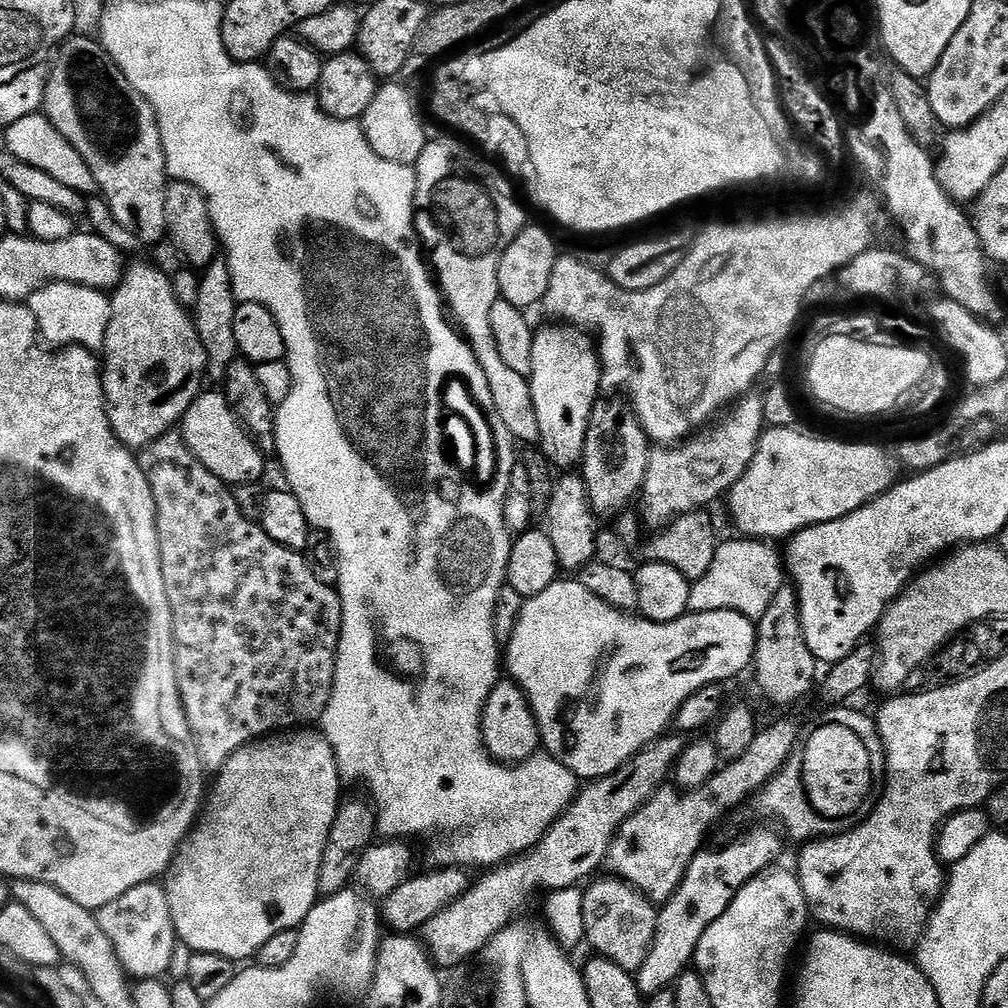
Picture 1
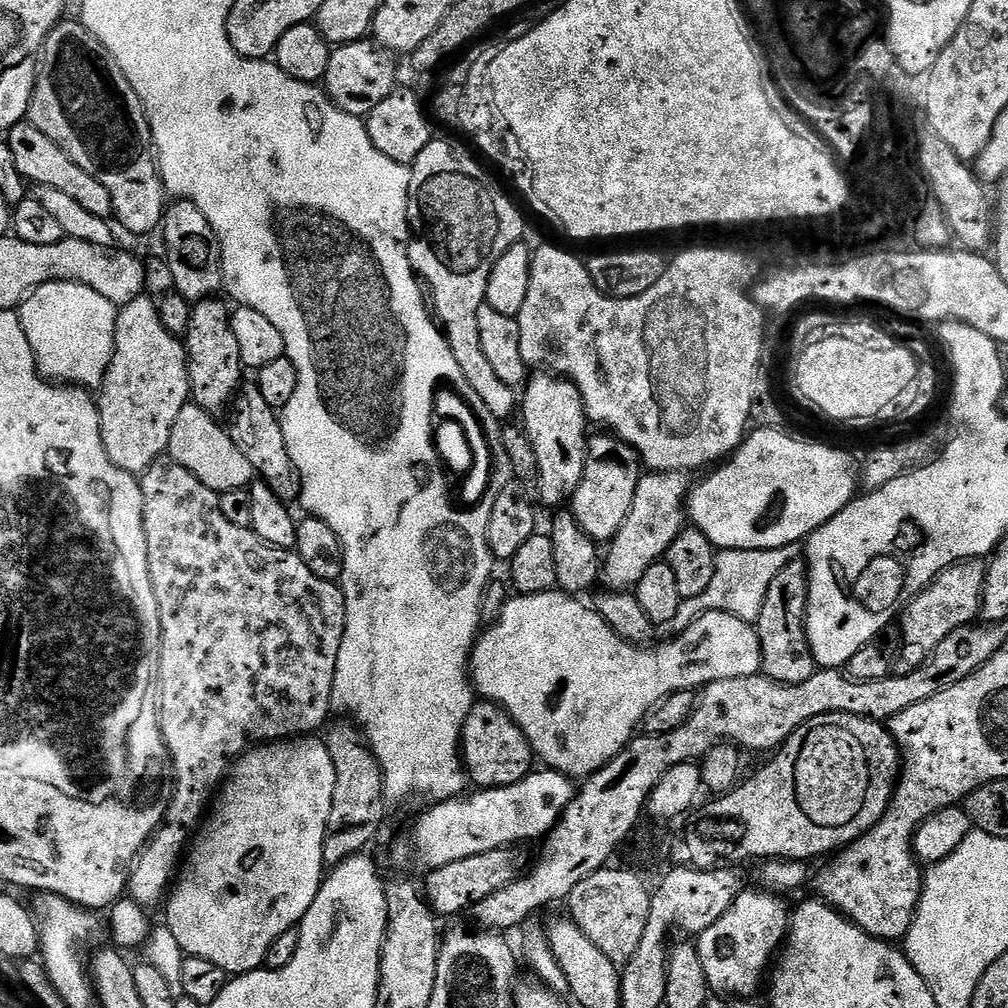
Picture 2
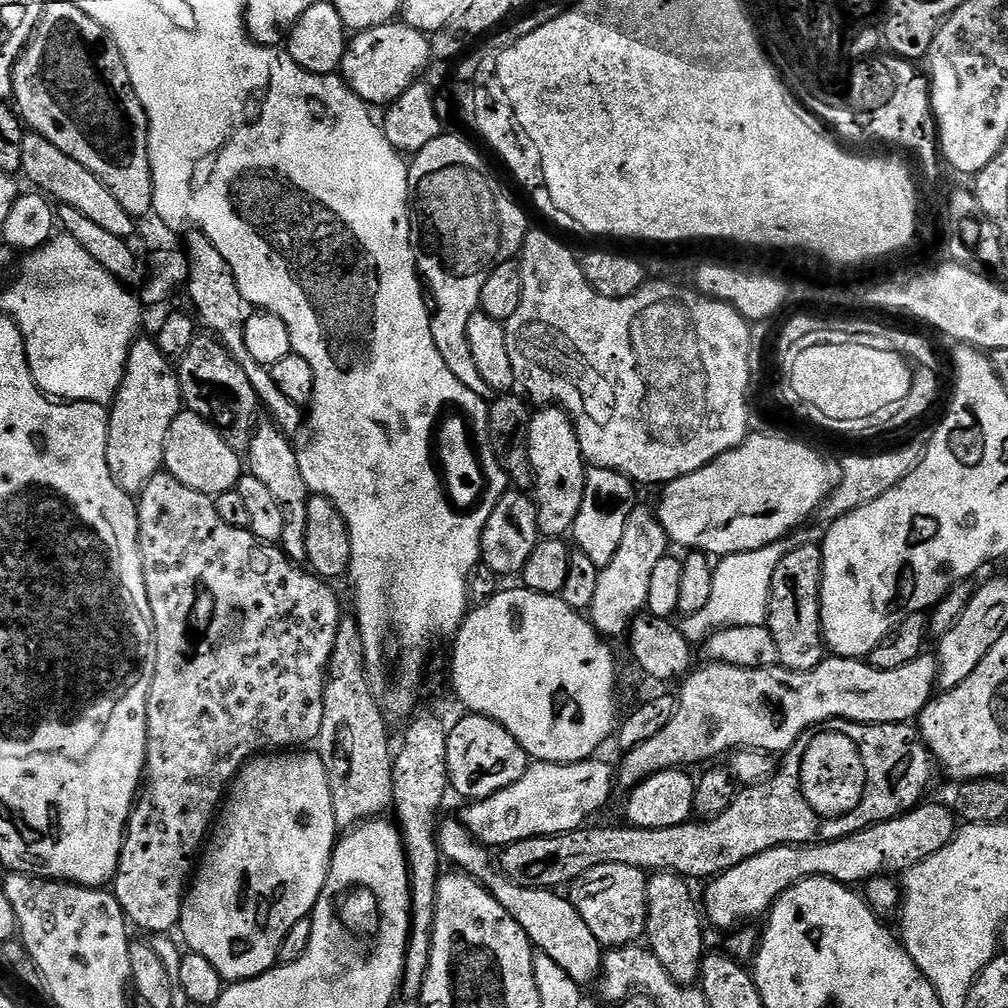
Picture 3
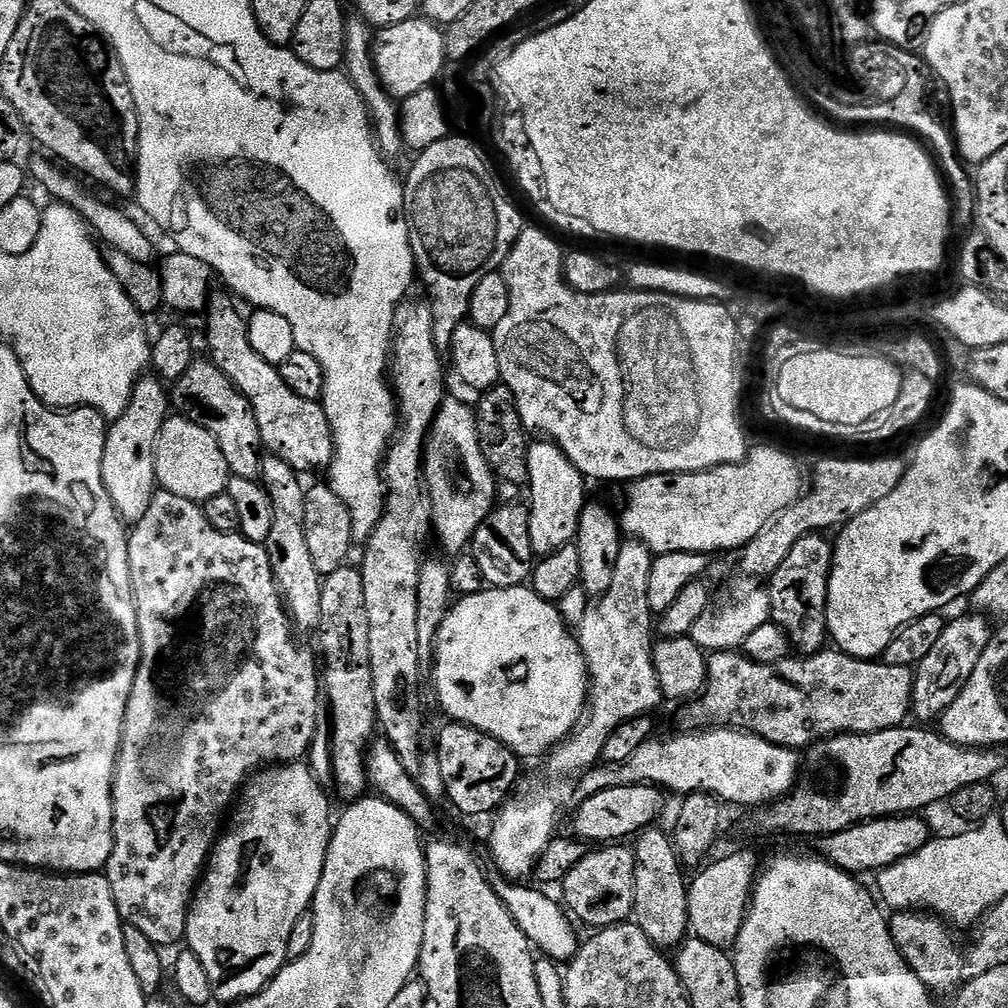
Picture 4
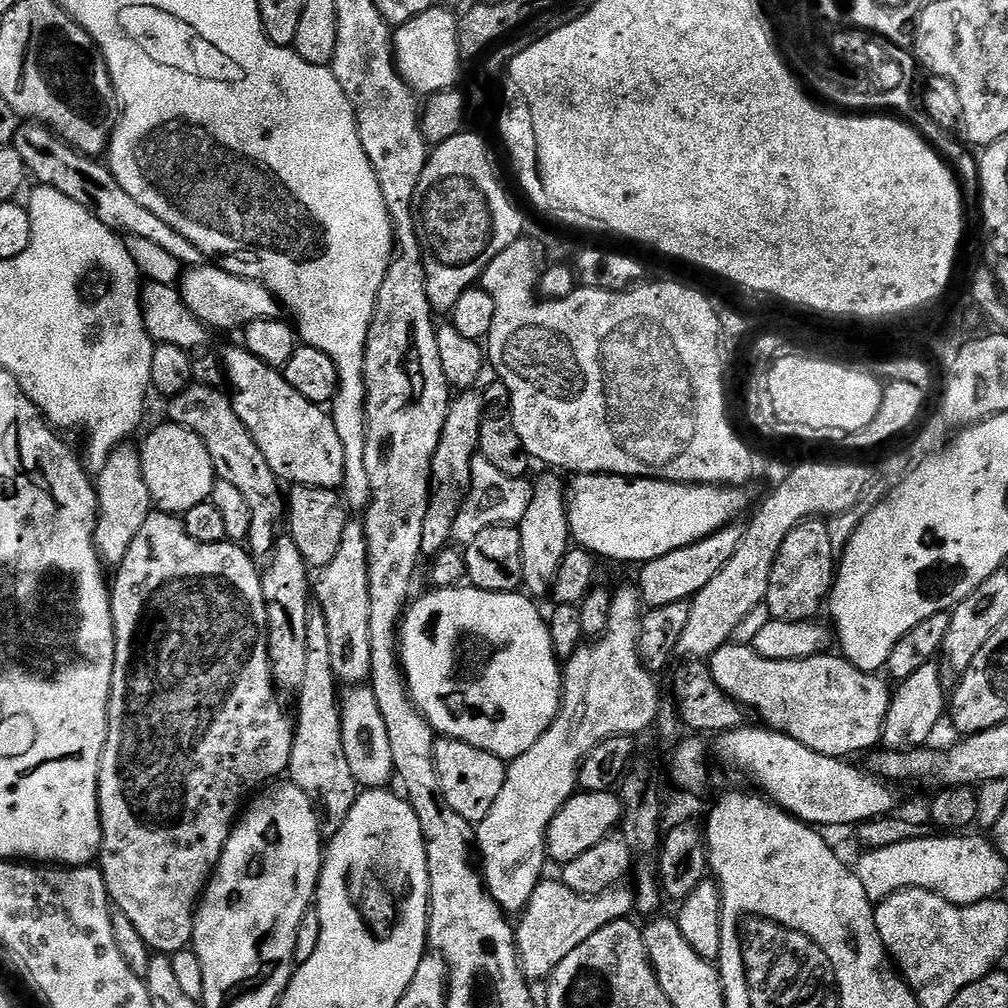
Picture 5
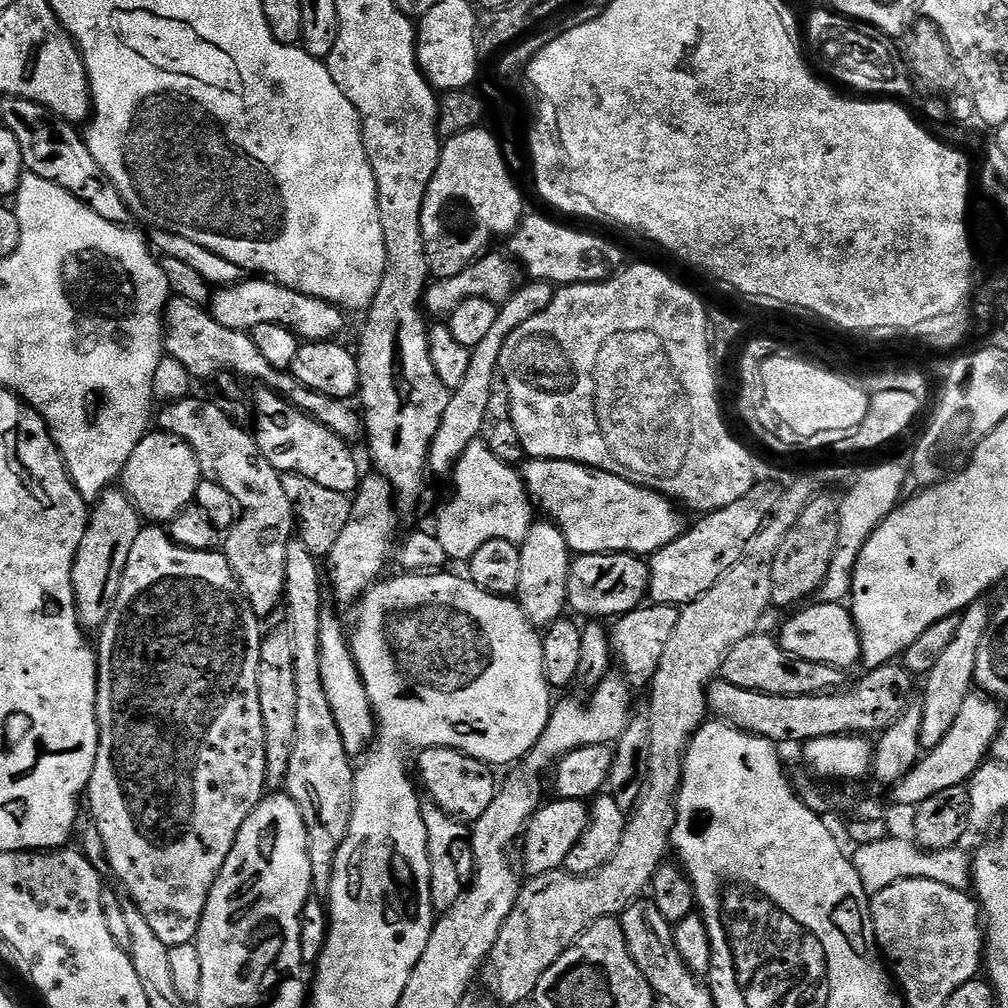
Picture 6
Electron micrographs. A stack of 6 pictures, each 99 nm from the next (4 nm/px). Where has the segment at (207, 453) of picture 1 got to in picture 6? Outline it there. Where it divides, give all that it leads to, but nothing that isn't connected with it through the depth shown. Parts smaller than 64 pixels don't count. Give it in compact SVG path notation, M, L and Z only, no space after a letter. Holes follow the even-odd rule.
M159 430L149 431L142 442L134 446L134 454L130 454L130 462L126 462L122 477L123 489L141 517L148 522L171 522L196 500L201 483L202 473L196 451L182 438Z

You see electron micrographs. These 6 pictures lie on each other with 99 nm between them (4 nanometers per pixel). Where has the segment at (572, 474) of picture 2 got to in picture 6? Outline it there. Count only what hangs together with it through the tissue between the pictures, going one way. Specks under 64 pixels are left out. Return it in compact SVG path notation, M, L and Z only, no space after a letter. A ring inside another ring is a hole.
M551 522L543 523L533 523L532 528L526 534L526 538L518 545L522 558L522 574L515 590L520 608L527 614L528 621L540 630L547 629L549 624L565 615L568 608L568 574L574 559L562 530Z

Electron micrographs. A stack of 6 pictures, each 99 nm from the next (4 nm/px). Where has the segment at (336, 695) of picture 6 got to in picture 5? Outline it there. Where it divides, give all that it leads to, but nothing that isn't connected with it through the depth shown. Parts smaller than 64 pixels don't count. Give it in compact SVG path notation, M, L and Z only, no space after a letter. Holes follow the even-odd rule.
M349 687L340 702L340 718L346 762L350 762L350 774L354 774L357 785L364 790L387 789L388 783L396 776L394 753L390 750L390 734L386 730L386 721L382 719L382 710L378 710L378 702L371 687Z

